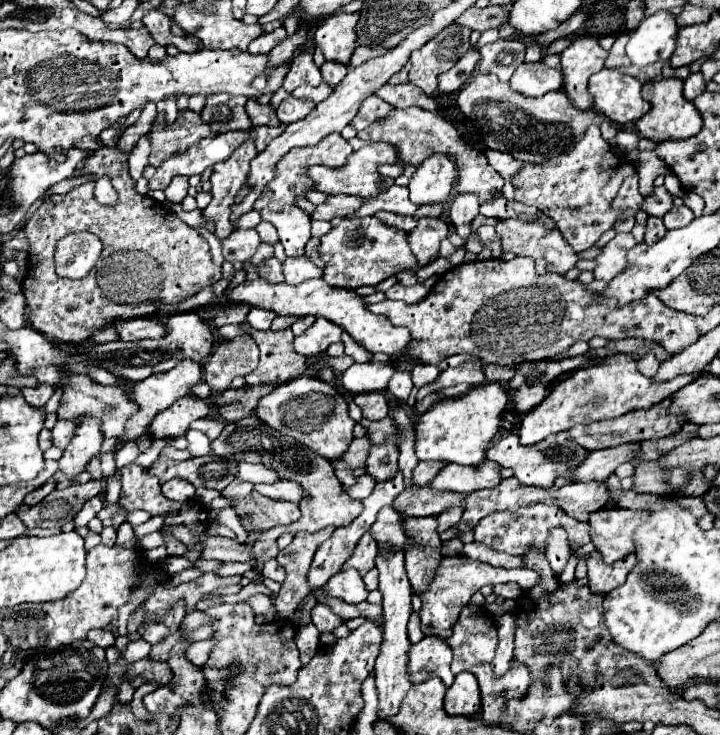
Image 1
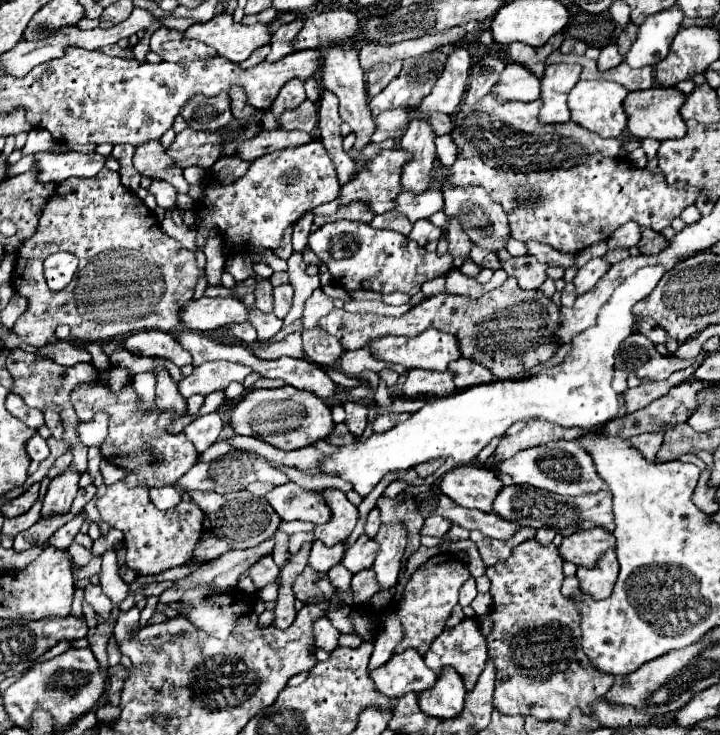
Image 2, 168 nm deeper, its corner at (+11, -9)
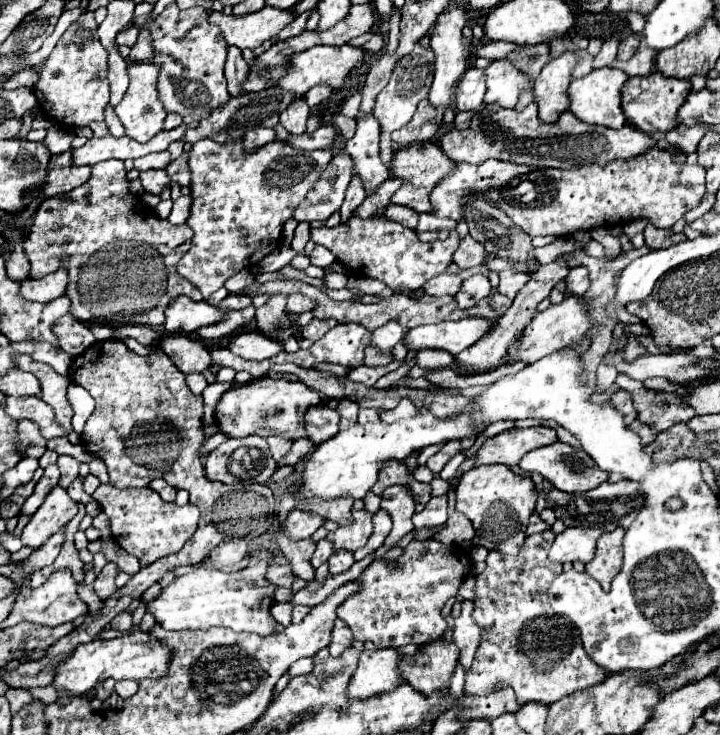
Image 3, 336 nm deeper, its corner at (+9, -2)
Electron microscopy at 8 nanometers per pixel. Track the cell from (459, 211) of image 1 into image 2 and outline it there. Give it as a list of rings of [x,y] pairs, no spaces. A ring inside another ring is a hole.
[[[448,217],[448,225],[446,225],[446,241],[448,241],[448,255],[452,255],[454,259],[454,267],[460,267],[466,259],[466,255],[470,253],[472,241],[468,239],[466,231],[462,229],[460,221],[456,217]]]

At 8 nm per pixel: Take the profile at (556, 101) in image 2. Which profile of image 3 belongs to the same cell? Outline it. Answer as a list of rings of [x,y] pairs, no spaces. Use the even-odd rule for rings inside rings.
[[[566,52],[544,64],[534,82],[534,96],[538,104],[538,118],[542,122],[558,122],[560,114],[568,110],[568,86],[572,68],[576,66],[574,52]]]

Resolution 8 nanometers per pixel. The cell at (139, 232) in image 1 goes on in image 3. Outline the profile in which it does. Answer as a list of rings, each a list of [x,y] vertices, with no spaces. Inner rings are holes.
[[[106,160],[92,166],[92,176],[86,184],[68,192],[66,198],[48,198],[34,214],[30,234],[24,240],[24,252],[30,260],[30,276],[42,278],[60,268],[68,270],[70,284],[66,296],[72,300],[70,312],[84,324],[144,324],[160,326],[164,322],[164,310],[176,296],[190,296],[204,300],[186,278],[176,270],[178,260],[190,248],[190,228],[186,224],[172,226],[168,220],[160,220],[156,212],[142,202],[142,198],[128,192],[128,180],[122,160]]]

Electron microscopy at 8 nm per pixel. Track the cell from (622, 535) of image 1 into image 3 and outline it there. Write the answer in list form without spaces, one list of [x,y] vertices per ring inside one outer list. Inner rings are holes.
[[[566,528],[562,534],[556,536],[552,548],[550,548],[550,560],[552,562],[590,562],[594,558],[596,540],[600,538],[604,530],[598,528]]]

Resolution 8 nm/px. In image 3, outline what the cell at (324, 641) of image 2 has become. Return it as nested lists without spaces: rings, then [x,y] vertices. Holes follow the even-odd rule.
[[[336,620],[334,630],[332,630],[332,642],[330,642],[330,646],[328,646],[330,656],[334,656],[334,658],[340,656],[340,654],[352,644],[352,640],[354,640],[354,636],[352,636],[350,628],[348,628],[342,620]]]

